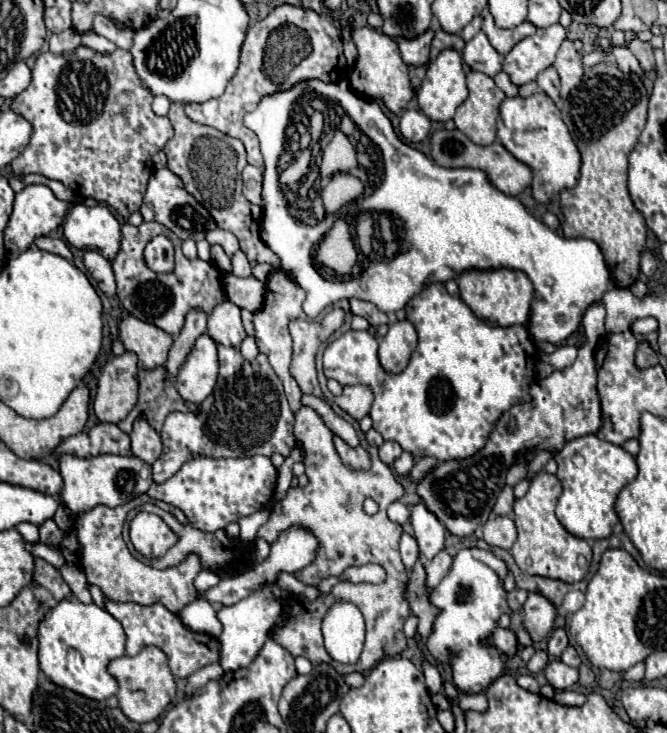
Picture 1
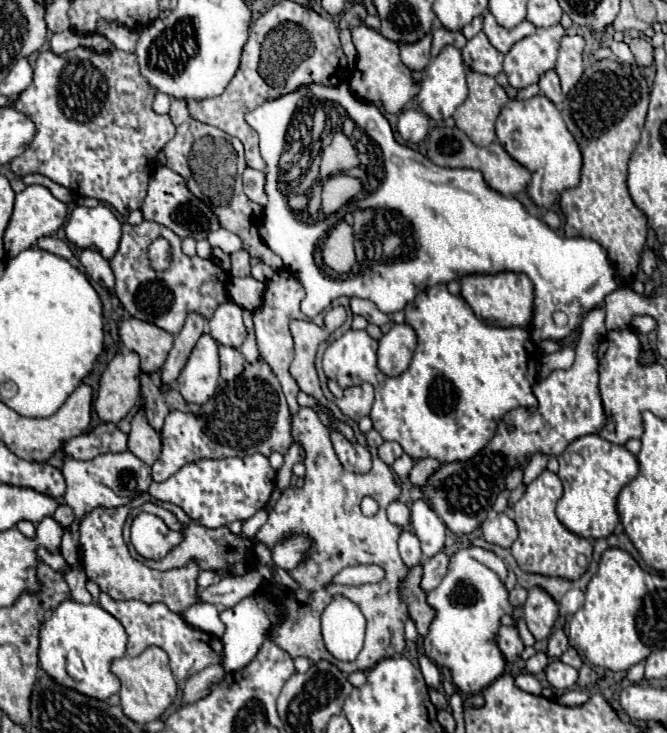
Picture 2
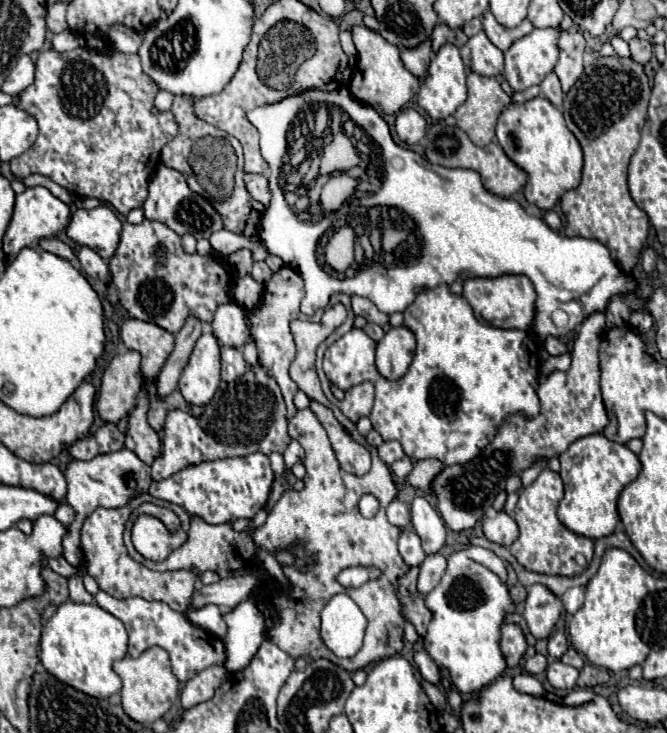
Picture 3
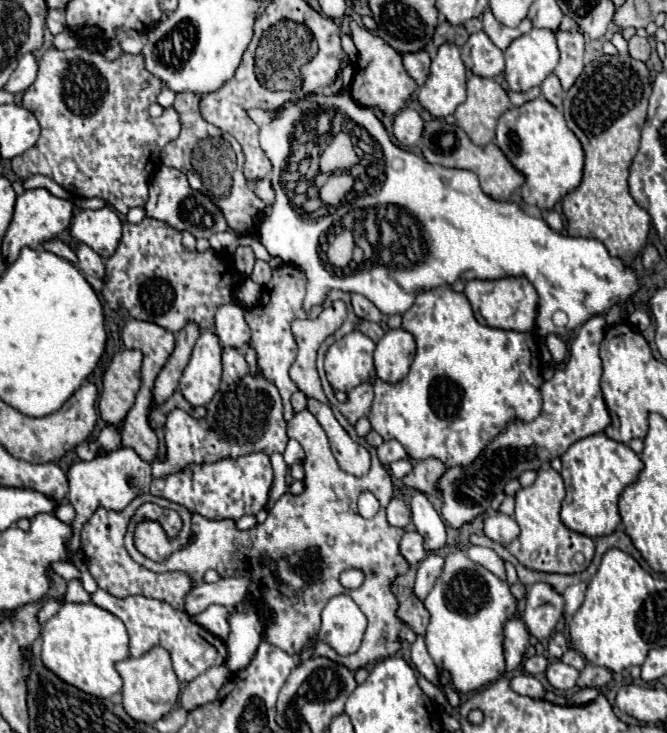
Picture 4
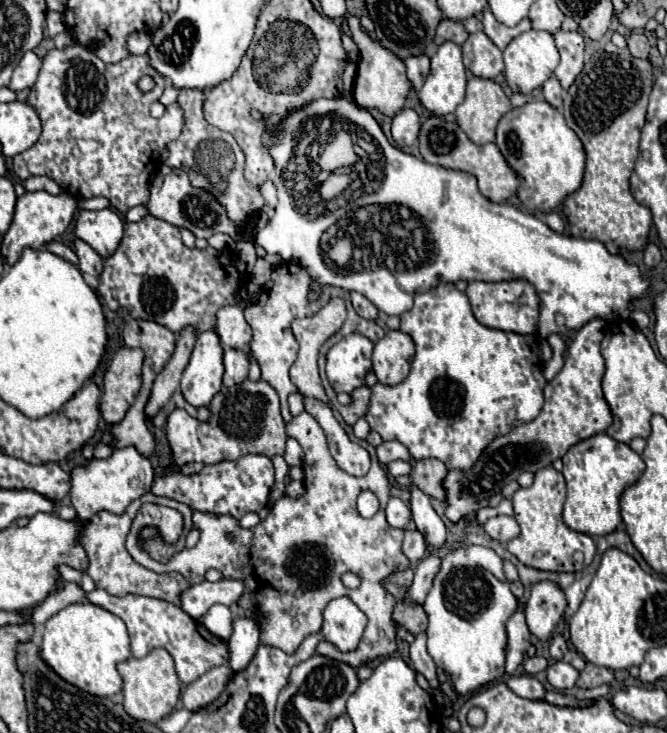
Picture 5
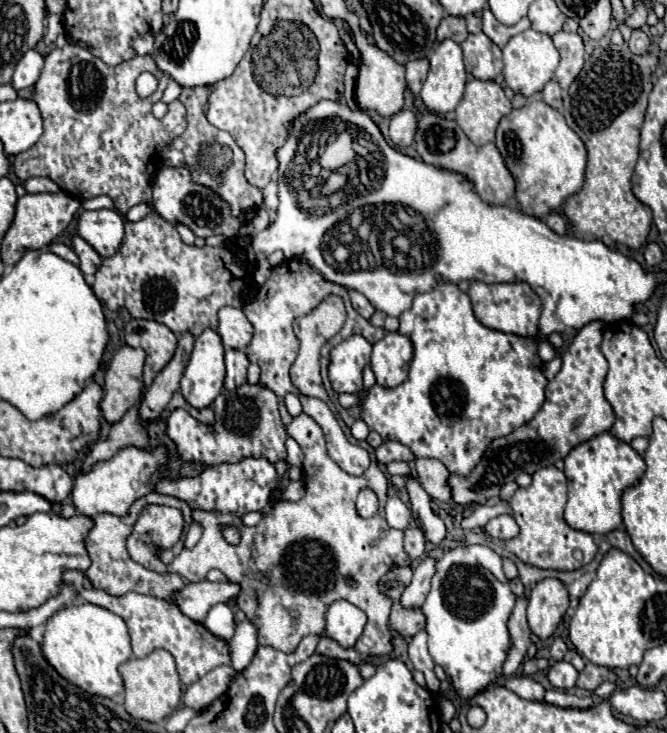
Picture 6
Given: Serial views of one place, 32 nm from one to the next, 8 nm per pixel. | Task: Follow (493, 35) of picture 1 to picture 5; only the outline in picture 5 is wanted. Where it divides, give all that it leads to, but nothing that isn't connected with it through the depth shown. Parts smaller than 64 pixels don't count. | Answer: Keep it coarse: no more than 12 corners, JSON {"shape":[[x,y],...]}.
{"shape":[[488,8],[482,24],[490,40],[500,48],[512,38],[530,30],[530,20],[524,18],[518,26],[500,24]]}

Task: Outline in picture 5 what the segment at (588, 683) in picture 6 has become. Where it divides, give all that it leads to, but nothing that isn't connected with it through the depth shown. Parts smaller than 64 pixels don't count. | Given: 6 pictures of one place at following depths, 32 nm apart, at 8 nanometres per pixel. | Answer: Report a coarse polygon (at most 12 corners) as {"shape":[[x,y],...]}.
{"shape":[[586,664],[576,686],[596,688],[614,680],[610,668]]}

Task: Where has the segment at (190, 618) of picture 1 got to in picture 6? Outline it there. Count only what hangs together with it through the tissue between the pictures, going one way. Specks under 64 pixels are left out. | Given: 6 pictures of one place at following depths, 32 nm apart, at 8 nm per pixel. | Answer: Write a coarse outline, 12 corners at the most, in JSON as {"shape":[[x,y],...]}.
{"shape":[[216,604],[204,626],[222,640],[234,636],[230,606]]}

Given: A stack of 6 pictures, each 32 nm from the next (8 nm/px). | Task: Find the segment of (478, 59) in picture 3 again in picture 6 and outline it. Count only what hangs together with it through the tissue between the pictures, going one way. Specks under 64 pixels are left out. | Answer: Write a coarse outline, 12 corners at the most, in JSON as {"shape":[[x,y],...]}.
{"shape":[[484,34],[462,44],[466,70],[478,80],[502,72],[502,50]]}

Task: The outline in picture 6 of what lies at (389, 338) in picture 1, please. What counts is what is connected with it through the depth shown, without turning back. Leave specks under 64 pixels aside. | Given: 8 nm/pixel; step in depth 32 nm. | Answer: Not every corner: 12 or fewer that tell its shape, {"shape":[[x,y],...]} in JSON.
{"shape":[[398,334],[374,344],[376,384],[400,386],[410,370],[412,342]]}

